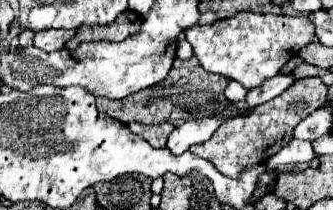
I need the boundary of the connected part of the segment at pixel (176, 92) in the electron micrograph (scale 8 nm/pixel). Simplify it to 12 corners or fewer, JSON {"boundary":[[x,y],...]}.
{"boundary":[[175,59],[155,87],[121,101],[109,117],[153,125],[211,117],[229,103],[227,79],[199,59]]}

